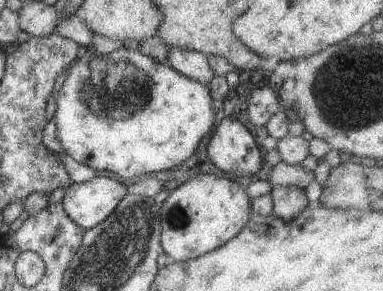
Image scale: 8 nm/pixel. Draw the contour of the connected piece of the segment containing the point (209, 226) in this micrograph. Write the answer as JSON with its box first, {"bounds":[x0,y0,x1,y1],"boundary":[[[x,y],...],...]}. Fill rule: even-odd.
{"bounds":[160,173,251,262],"boundary":[[[202,173],[188,179],[160,204],[161,247],[170,261],[184,262],[206,254],[234,238],[250,220],[251,199],[236,181]]]}

